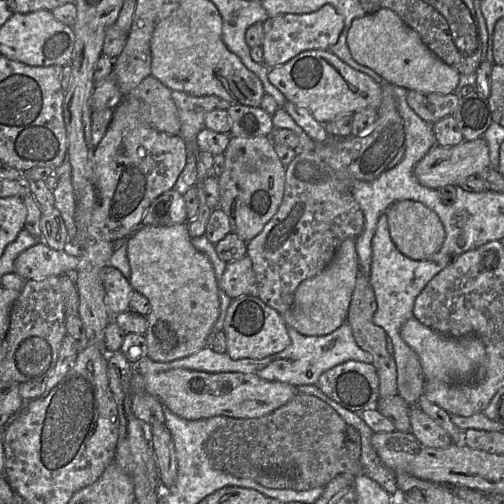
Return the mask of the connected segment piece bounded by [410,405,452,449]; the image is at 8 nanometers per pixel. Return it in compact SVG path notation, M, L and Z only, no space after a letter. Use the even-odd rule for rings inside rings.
M418 405L410 406L411 433L424 446L443 449L452 444L449 434Z

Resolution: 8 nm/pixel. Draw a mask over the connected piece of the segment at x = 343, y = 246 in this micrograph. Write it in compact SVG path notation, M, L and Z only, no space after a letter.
M348 238L340 244L326 268L317 275L305 279L297 287L293 304L282 314L286 325L293 327L305 336L324 336L335 331L346 323L358 273L356 240Z

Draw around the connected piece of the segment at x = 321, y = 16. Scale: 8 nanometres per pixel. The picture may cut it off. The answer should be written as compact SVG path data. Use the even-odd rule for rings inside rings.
M326 4L316 12L306 14L279 14L263 22L262 43L264 65L268 68L282 66L301 52L330 50L339 39L344 27L344 18L335 7Z

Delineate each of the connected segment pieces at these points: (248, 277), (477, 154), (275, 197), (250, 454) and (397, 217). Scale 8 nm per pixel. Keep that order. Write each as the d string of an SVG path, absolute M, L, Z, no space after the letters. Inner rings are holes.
M245 255L227 263L219 279L219 287L232 299L243 295L257 296L257 282L250 257Z
M480 137L470 141L464 139L456 146L436 145L416 164L414 175L421 185L439 190L447 185L458 186L469 177L477 177L487 168L492 168L489 147L484 137Z
M231 136L224 157L225 166L218 177L218 207L228 217L231 232L249 242L263 230L279 209L284 195L286 167L278 158L271 137L265 136Z
M296 394L289 402L260 418L231 418L215 430L204 444L211 465L237 478L256 480L261 474L294 481L290 489L306 491L325 487L341 473L363 475L359 460L350 457L344 445L347 424L319 398Z
M400 200L387 210L391 239L396 248L413 260L424 260L438 252L445 240L445 229L439 216L426 205L414 200Z

